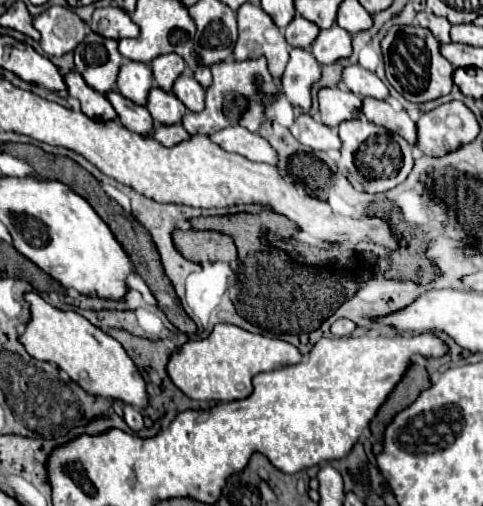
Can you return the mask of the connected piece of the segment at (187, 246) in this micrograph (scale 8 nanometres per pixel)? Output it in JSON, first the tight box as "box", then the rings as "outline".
{"box":[174,229,238,263],"outline":[[[178,229],[174,233],[176,249],[194,263],[212,263],[212,261],[236,261],[238,251],[232,237],[214,233],[214,231],[196,231],[196,229]]]}

